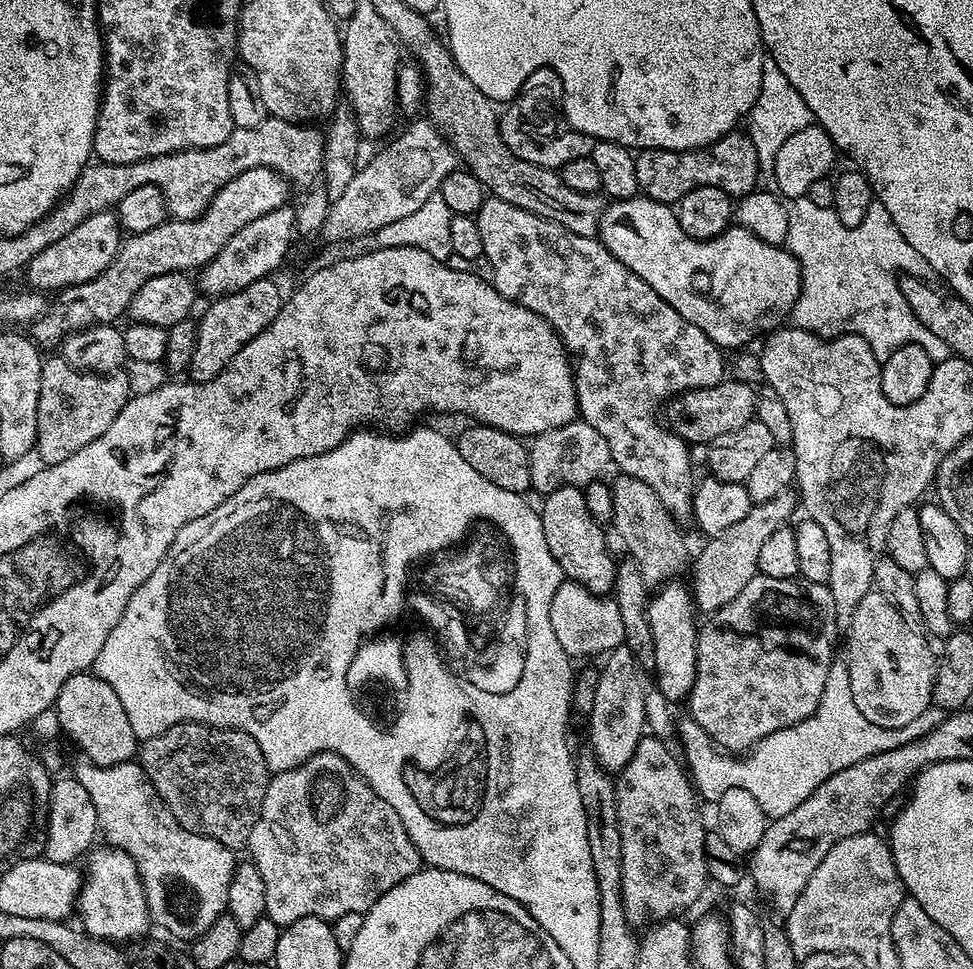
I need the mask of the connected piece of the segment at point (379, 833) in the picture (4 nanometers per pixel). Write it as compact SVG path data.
M320 752L317 756L311 756L304 764L299 764L297 768L275 773L269 779L266 798L262 802L258 822L248 839L246 852L247 855L252 855L249 856L251 863L258 866L258 874L262 874L262 883L266 885L265 917L281 926L298 922L298 918L310 918L311 916L331 922L342 914L366 913L370 910L370 906L374 906L374 902L378 902L378 898L383 892L398 886L398 882L410 878L410 874L420 871L422 867L418 850L414 846L410 834L406 834L406 826L402 826L402 818L398 818L398 814L394 814L394 806L390 806L390 802L383 800L336 752Z

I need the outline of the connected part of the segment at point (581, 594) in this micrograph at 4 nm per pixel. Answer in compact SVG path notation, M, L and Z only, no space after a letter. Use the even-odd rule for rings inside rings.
M570 579L561 581L551 599L550 624L562 648L570 658L576 660L584 656L610 653L625 640L622 614L617 610L615 599L594 595Z

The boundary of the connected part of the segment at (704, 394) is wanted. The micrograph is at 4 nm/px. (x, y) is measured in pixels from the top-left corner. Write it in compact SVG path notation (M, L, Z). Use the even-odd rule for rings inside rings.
M726 378L712 387L696 388L681 393L666 406L668 426L689 444L707 444L721 434L738 430L755 417L758 399L755 387L742 380Z

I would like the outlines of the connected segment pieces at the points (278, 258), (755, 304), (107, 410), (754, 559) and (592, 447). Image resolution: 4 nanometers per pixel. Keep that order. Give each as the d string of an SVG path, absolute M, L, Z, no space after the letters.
M285 206L278 210L270 210L270 214L262 214L262 218L254 218L250 226L242 226L222 250L210 263L204 265L198 272L198 288L208 298L217 296L229 296L246 286L250 282L258 282L273 275L272 271L288 256L288 247L294 237L294 225L296 223L295 207Z
M637 194L637 196L629 200L611 201L605 207L603 214L600 215L598 239L600 243L606 246L606 250L610 250L610 254L614 254L614 258L618 258L618 262L622 262L622 266L634 270L634 274L638 274L638 278L642 278L642 282L646 282L661 298L666 298L666 302L670 302L670 306L674 306L674 310L678 310L678 314L682 314L682 318L686 318L686 322L694 322L694 326L698 326L698 330L702 330L702 334L706 334L706 338L710 338L722 350L740 348L743 344L750 343L751 340L757 339L756 341L759 341L765 334L775 332L791 317L792 308L800 297L802 278L800 277L799 262L786 247L770 245L763 241L762 238L756 237L750 230L741 226L730 226L723 234L715 236L713 240L695 240L684 233L675 211L669 205L657 200L651 200L643 194Z
M52 354L52 357L47 357L42 366L42 390L38 394L38 430L36 431L36 447L35 455L40 455L40 464L47 466L49 464L57 464L58 462L66 462L66 458L71 458L73 454L78 454L78 450L82 450L82 446L90 446L90 442L94 442L94 438L102 438L102 434L106 434L106 430L110 430L110 422L114 422L114 418L118 418L118 414L122 414L122 406L126 406L126 402L130 398L128 392L128 376L124 370L117 370L107 374L98 372L86 372L82 368L75 368L64 361L63 356Z
M789 490L778 494L778 498L770 498L770 502L753 504L746 518L741 518L735 526L722 530L722 534L705 539L704 549L695 553L694 563L690 568L690 591L697 609L704 614L717 612L725 608L742 590L746 590L746 582L757 576L758 553L762 551L764 543L770 539L774 530L785 527L789 523L792 511L798 508L798 496Z
M579 418L571 420L566 426L558 426L531 437L528 457L531 491L540 492L539 494L553 492L562 486L574 486L582 490L590 481L601 479L607 468L613 467L606 438L602 438L602 434L594 430L594 426Z

